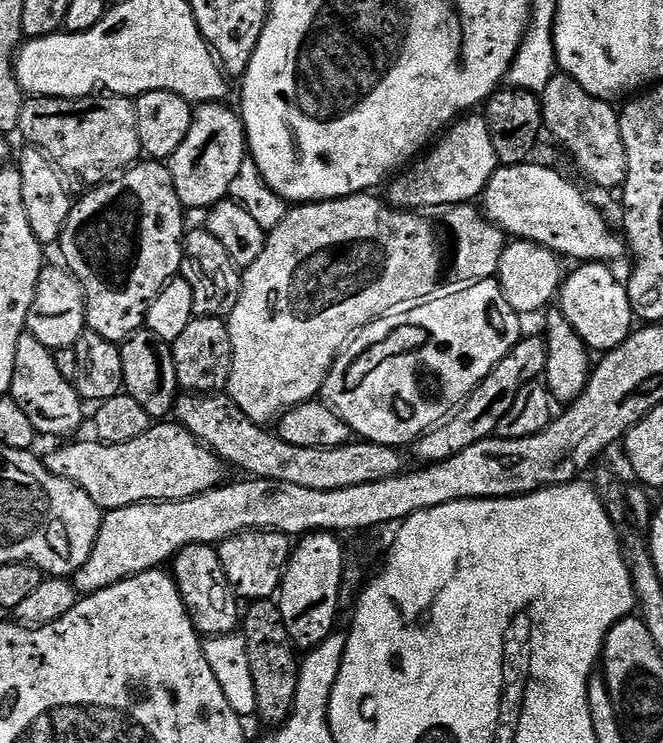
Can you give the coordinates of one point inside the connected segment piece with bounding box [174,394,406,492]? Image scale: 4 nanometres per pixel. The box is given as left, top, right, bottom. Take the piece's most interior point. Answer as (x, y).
(215, 420)

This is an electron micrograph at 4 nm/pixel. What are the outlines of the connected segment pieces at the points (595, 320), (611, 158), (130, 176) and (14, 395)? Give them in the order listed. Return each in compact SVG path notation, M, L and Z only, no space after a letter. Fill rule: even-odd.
M584 262L573 268L576 269L569 276L567 273L558 293L559 311L564 313L565 318L570 322L570 326L574 326L574 330L582 338L582 342L587 344L593 353L612 352L618 346L626 343L634 331L634 313L625 281L623 279L619 280L608 269L611 267L604 262Z
M567 74L550 78L550 86L546 86L540 96L540 106L544 110L547 135L552 135L568 151L578 171L600 188L623 189L628 177L628 163L617 109L612 109L615 107L609 101L582 90L575 78Z
M164 162L137 163L127 172L99 188L85 191L81 196L84 197L73 203L58 249L64 255L63 263L68 271L84 288L84 300L88 303L87 327L102 334L102 338L111 344L123 345L145 327L154 298L158 298L168 283L177 279L180 263L184 260L186 209L172 185L172 172Z
M25 331L18 338L18 350L14 358L14 378L10 389L11 399L18 402L18 406L22 406L22 411L26 413L26 418L30 418L34 430L41 436L64 436L60 438L72 438L77 435L76 431L84 424L84 407L85 401L82 399L77 385L72 384L64 377L64 372L60 369L60 364L55 360L53 349L42 346L42 342L38 338L31 335L29 331Z

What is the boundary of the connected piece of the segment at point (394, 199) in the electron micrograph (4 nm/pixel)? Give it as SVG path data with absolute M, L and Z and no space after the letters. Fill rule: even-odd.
M468 114L455 121L427 149L423 158L401 171L387 185L387 203L401 210L447 210L458 204L475 201L475 196L477 199L483 193L498 167L494 142L490 142L488 121L483 115L476 115L480 114Z

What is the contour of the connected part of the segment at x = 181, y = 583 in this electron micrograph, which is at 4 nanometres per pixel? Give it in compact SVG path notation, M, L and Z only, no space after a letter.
M187 544L176 553L175 564L174 579L196 631L204 638L233 635L242 624L242 604L222 570L219 551L211 544Z

